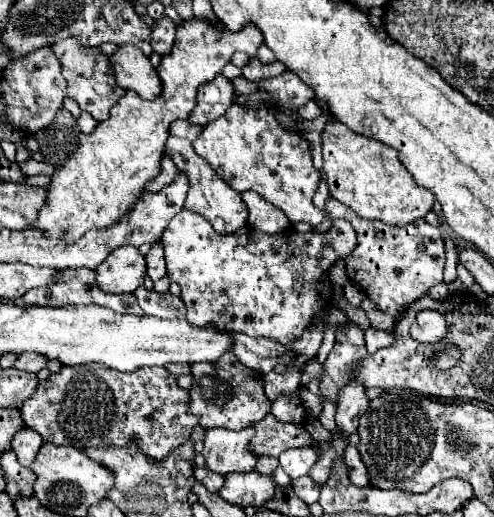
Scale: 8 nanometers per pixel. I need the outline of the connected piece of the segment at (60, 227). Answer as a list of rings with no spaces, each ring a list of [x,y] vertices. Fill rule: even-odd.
[[[201,18],[187,20],[179,26],[173,50],[161,58],[157,68],[163,80],[161,98],[143,100],[135,92],[127,92],[125,98],[113,106],[107,120],[99,122],[91,134],[81,134],[75,154],[53,172],[45,188],[45,204],[31,228],[39,228],[45,236],[55,238],[65,234],[69,242],[77,242],[77,238],[91,228],[115,224],[143,194],[145,184],[159,174],[169,124],[179,118],[189,118],[195,108],[197,86],[213,80],[231,60],[233,52],[241,50],[247,56],[255,56],[261,44],[261,32],[253,24],[245,26],[241,32],[229,32],[221,26],[213,28]]]

